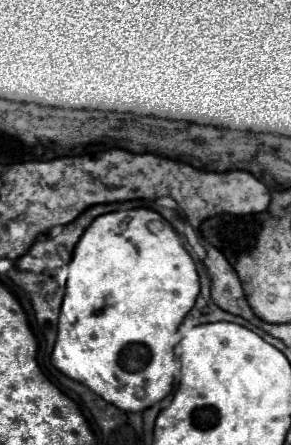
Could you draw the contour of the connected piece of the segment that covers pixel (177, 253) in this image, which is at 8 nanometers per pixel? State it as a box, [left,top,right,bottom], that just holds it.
[52,207,200,411]

